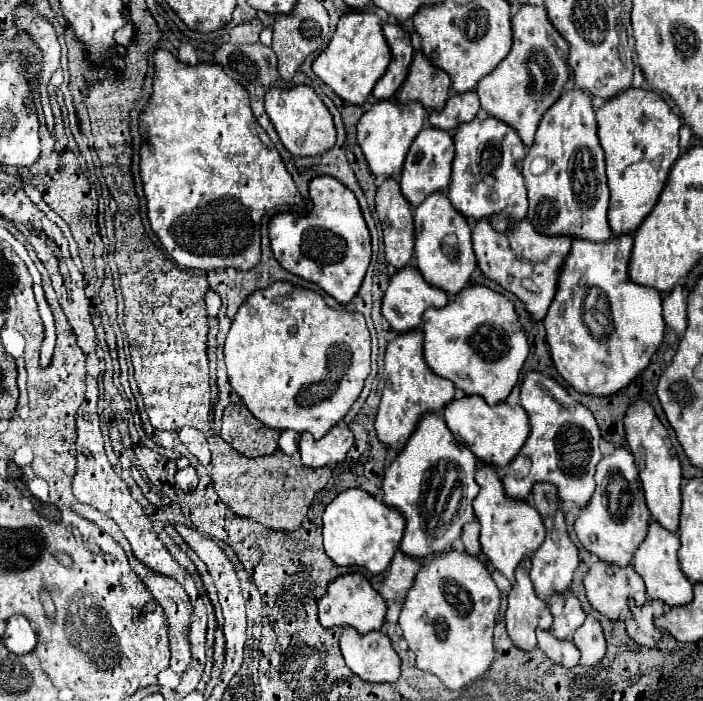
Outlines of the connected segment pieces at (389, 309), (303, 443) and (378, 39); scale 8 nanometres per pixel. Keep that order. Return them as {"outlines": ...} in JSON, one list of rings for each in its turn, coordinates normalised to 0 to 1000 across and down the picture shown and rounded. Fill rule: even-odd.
{"outlines":[[[[576,379],[573,385],[565,385],[553,397],[553,408],[545,422],[542,445],[562,474],[579,474],[582,468],[593,468],[599,462],[602,445],[607,439],[613,439],[613,437],[627,439],[633,434],[636,434],[636,422],[630,419],[630,414],[624,414],[622,408],[610,408],[610,402],[605,402],[605,397],[599,397],[599,388],[593,388],[590,379]]],[[[474,608],[457,628],[445,628],[440,616],[431,616],[425,628],[428,656],[440,668],[457,668],[488,659],[499,636],[502,619],[496,611],[488,608]]],[[[494,17],[479,31],[479,43],[468,66],[448,83],[445,103],[468,126],[474,126],[474,131],[485,143],[514,151],[531,131],[536,114],[548,106],[553,88],[556,88],[556,71],[545,54],[539,23],[522,17]]]]}

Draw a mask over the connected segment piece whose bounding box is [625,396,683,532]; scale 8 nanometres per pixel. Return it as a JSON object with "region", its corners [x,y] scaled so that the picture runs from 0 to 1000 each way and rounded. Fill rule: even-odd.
{"region":[[[903,565],[889,588],[889,628],[903,650],[903,665],[909,670],[917,713],[929,742],[935,742],[943,753],[963,759],[969,728],[969,682],[972,682],[969,662],[966,653],[957,648],[957,633],[952,628],[949,611],[937,602],[929,579],[915,565]]]}

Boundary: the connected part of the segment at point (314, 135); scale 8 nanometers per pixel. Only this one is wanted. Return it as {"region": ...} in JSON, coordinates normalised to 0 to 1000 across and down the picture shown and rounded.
{"region":[[[417,123],[411,128],[388,126],[377,137],[377,157],[403,203],[417,223],[451,223],[477,208],[474,165],[457,140],[440,123]]]}

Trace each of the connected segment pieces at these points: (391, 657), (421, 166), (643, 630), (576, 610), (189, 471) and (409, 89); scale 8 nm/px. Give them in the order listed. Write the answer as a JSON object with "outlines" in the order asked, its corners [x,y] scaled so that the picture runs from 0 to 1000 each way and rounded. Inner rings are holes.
{"outlines":[[[[494,893],[488,896],[482,922],[494,950],[511,967],[522,973],[562,973],[568,967],[570,939],[550,904],[508,904],[508,899]]],[[[602,183],[590,197],[582,220],[576,225],[570,248],[570,274],[585,288],[585,294],[599,291],[610,277],[630,271],[642,257],[642,231],[644,231],[644,194],[627,183]]],[[[895,856],[895,876],[889,882],[892,904],[915,922],[932,922],[940,910],[940,899],[929,890],[929,884],[943,876],[943,867],[946,862],[940,856],[920,856],[915,864]]],[[[809,842],[801,847],[784,847],[781,864],[787,876],[787,904],[798,913],[812,913],[815,902],[826,893],[832,884],[832,873],[826,867],[824,853],[818,853]]],[[[266,665],[266,668],[260,668],[260,670],[252,670],[249,688],[252,688],[252,693],[255,693],[260,702],[277,699],[277,696],[280,696],[280,688],[283,688],[277,668],[275,668],[275,665]]],[[[593,71],[582,94],[582,108],[562,140],[568,146],[596,143],[607,157],[627,157],[639,137],[639,126],[639,106],[633,100],[624,100],[599,71]]]]}

